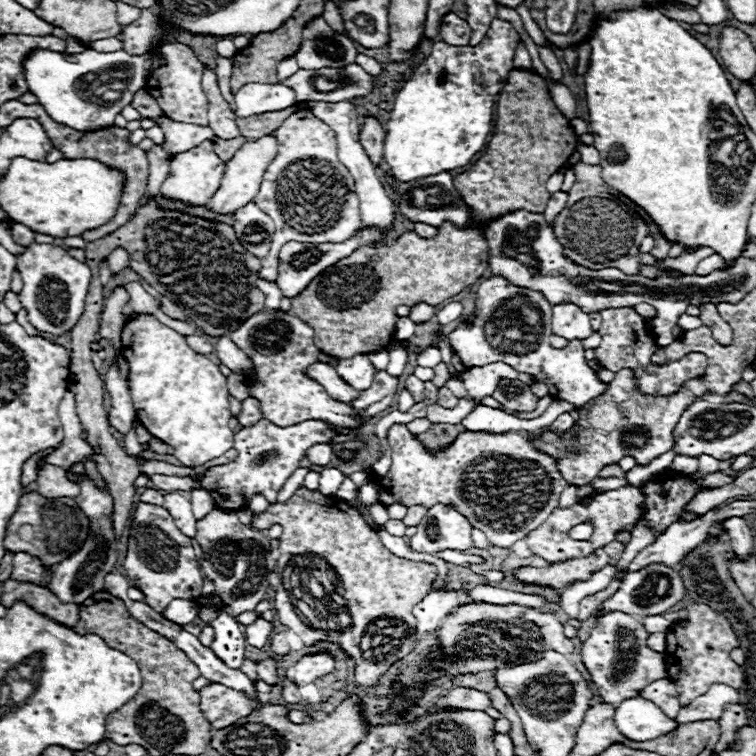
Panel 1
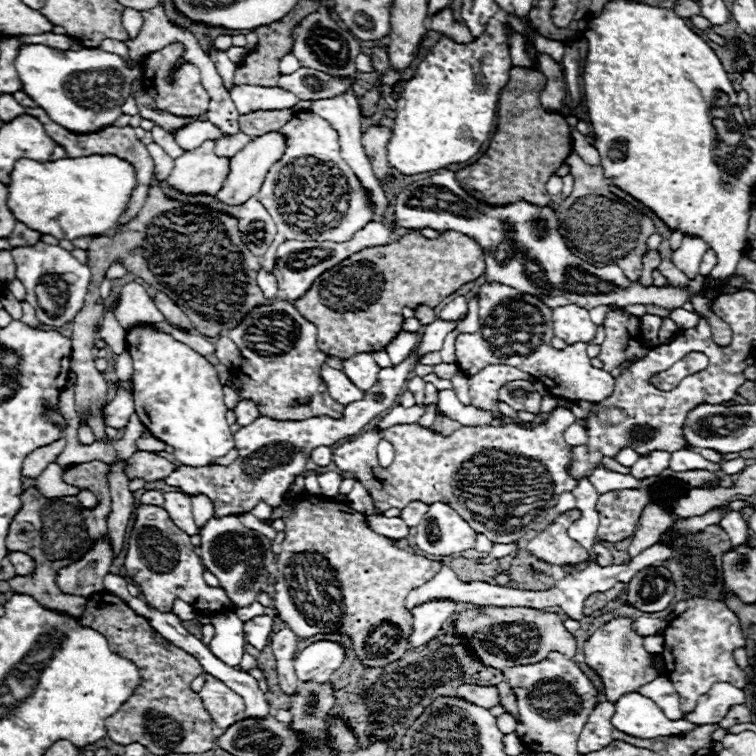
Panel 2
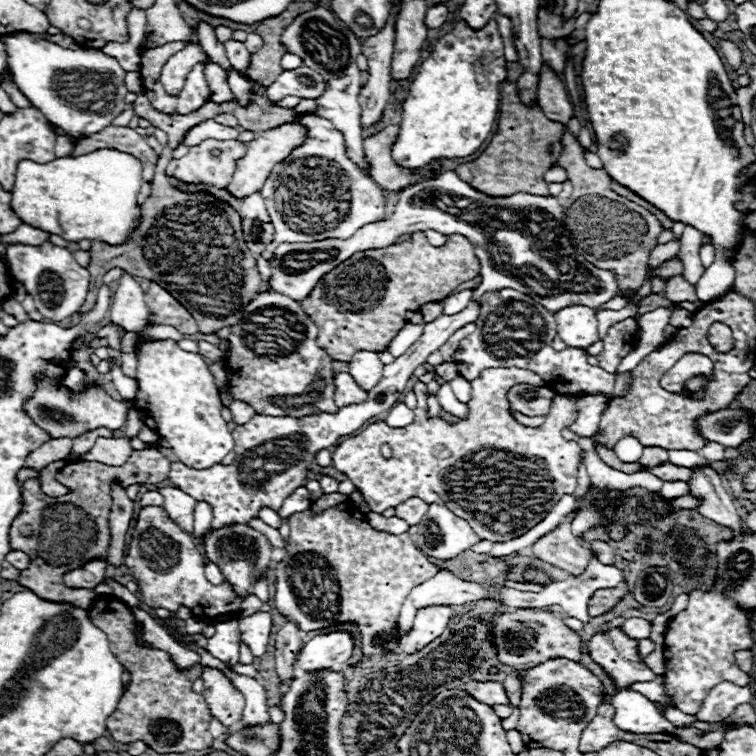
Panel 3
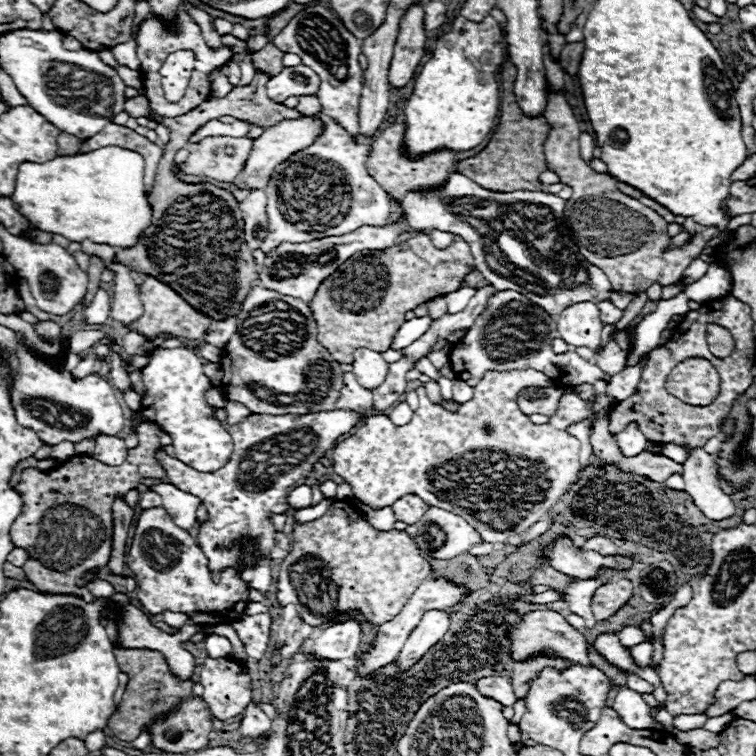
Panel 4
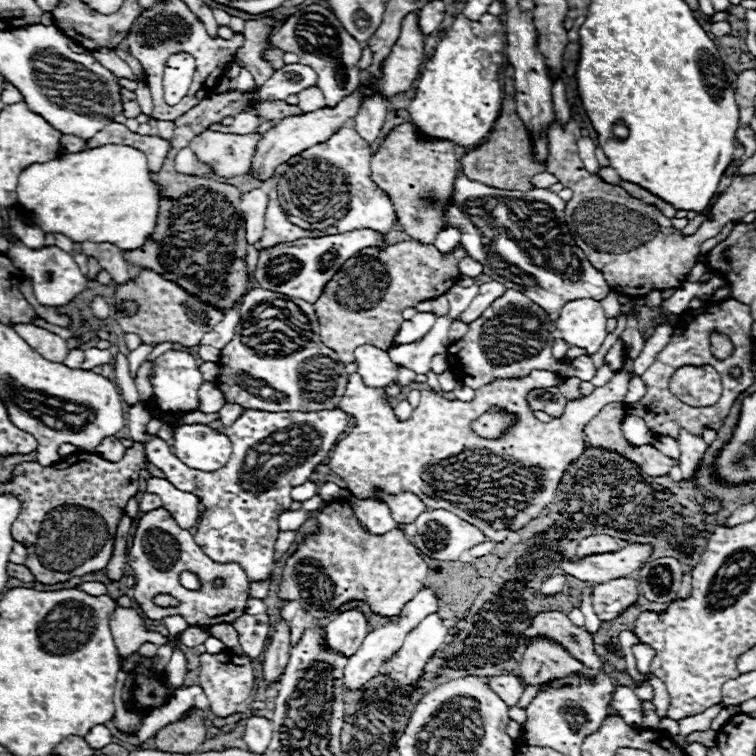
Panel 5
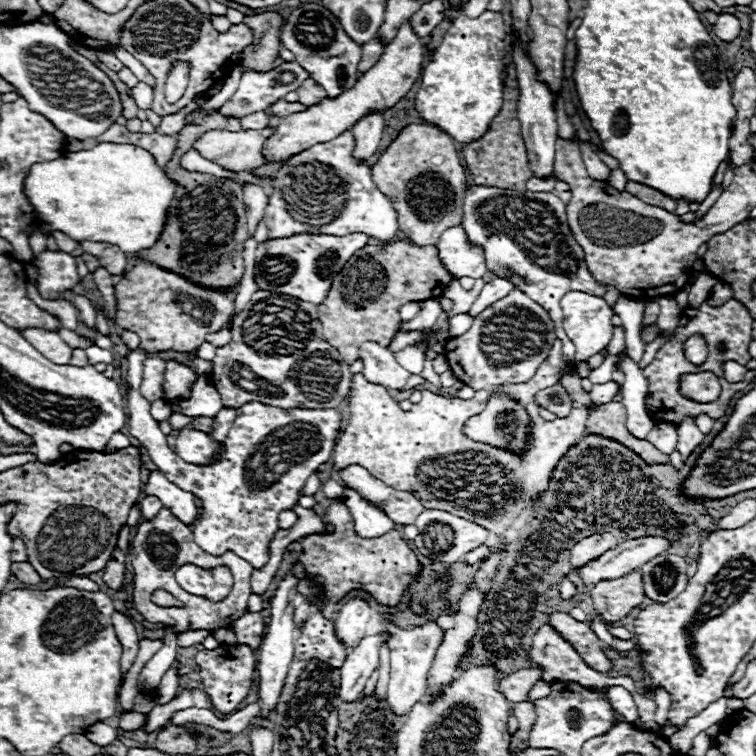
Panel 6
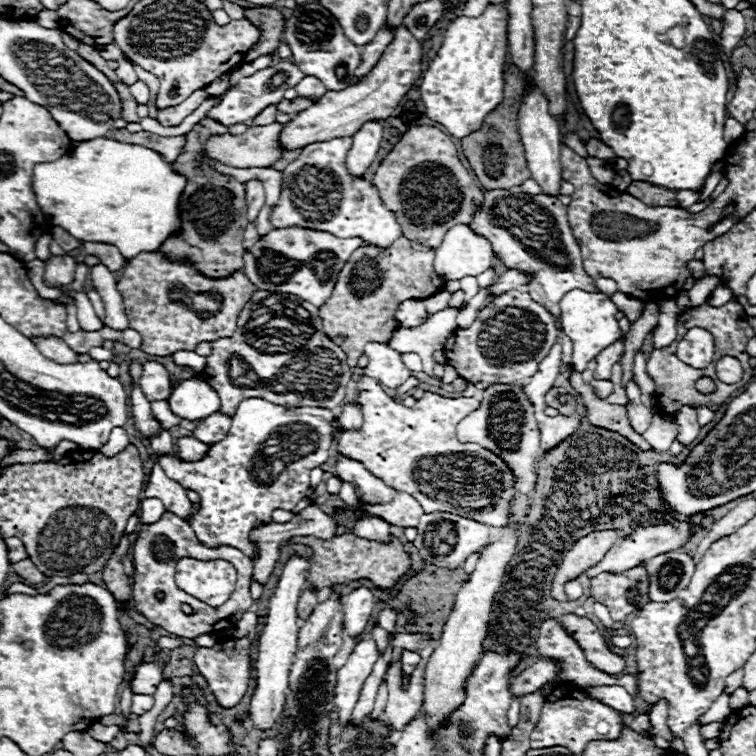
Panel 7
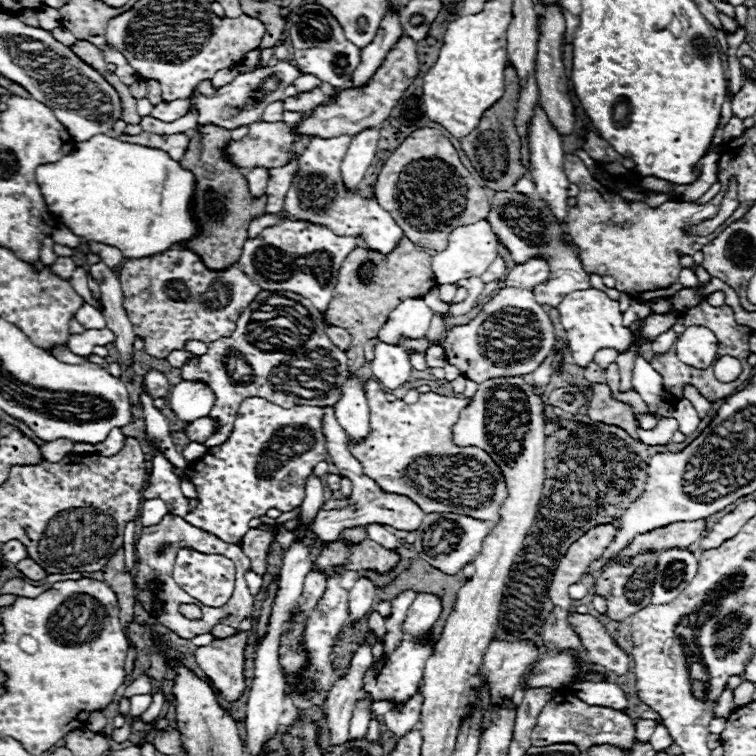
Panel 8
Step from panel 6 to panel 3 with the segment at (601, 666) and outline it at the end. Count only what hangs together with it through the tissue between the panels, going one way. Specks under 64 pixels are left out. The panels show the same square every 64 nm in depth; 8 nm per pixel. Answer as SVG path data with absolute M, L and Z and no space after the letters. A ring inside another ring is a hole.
M518 608L514 612L498 614L492 622L492 644L498 648L498 660L504 666L528 666L550 660L550 656L566 656L568 660L580 660L580 638L572 632L562 618L554 612L544 612L538 608Z

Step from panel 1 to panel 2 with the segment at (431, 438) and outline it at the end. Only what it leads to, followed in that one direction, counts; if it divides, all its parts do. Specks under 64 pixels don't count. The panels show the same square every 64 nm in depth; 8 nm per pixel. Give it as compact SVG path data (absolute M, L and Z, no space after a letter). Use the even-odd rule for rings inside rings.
M441 414L437 416L431 428L434 431L447 436L450 435L453 431L457 430L460 426L461 424L458 421Z

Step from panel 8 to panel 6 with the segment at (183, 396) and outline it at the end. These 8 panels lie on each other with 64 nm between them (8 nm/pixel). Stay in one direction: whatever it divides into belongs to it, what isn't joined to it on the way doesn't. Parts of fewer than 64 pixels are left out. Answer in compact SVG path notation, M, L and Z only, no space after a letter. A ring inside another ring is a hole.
M200 376L192 388L192 398L186 402L172 402L170 406L174 412L186 414L186 416L212 418L222 410L222 398L210 380L206 376Z

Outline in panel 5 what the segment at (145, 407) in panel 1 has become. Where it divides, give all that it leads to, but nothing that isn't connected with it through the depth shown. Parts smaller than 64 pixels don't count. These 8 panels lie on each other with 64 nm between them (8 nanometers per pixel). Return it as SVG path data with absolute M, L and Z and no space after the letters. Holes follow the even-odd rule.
M168 350L162 356L158 356L150 372L150 382L154 390L152 398L148 400L148 408L152 412L160 412L160 416L184 416L188 412L198 410L198 390L204 384L204 378L200 374L200 366L196 364L190 352ZM208 424L172 426L176 456L190 468L216 470L222 468L232 452L228 436Z

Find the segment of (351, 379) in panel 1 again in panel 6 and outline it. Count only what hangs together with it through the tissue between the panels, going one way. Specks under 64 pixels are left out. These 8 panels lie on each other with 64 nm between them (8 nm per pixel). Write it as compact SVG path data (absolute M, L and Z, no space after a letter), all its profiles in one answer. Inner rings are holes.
M364 342L358 350L358 358L364 362L364 378L372 384L380 384L384 388L402 390L410 372L404 370L396 360L394 354L374 342Z

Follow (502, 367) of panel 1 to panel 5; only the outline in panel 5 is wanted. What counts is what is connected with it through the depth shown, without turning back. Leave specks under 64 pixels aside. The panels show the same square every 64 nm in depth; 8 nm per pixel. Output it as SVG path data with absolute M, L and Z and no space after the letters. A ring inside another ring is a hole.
M660 326L654 336L646 340L640 356L634 360L632 372L622 370L590 396L568 400L564 414L552 422L538 422L526 406L526 392L560 384L558 376L544 370L534 370L524 378L494 380L478 388L470 402L448 402L422 390L420 406L406 422L394 418L390 404L380 398L380 390L364 386L358 374L350 374L338 408L354 418L354 428L334 446L328 466L344 478L346 488L356 498L378 500L376 488L384 494L414 492L426 506L446 508L486 532L488 540L502 542L508 532L524 528L554 500L566 468L580 458L584 426L602 410L602 406L624 400L630 376L642 376L654 362L654 354L658 354L670 338L672 326ZM492 406L516 414L518 420L502 432L500 438L488 440L476 436L470 424Z

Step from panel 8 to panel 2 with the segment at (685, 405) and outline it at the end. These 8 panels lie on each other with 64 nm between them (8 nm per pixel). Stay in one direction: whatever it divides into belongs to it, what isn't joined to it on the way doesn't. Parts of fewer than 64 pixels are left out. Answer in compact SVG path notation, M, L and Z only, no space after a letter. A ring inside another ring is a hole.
M730 512L730 514L726 514L726 516L722 518L720 526L728 532L730 542L732 542L734 548L738 548L738 546L750 542L748 524L746 524L746 520L742 518L742 514L738 514L738 512Z

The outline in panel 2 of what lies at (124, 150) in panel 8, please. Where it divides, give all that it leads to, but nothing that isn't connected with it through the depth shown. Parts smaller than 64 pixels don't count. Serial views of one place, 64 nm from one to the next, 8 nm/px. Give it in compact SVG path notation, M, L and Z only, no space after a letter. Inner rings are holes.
M116 156L60 158L54 162L20 158L16 160L10 182L6 184L6 204L18 222L58 240L104 236L118 230L116 220L128 206L134 184L134 168Z

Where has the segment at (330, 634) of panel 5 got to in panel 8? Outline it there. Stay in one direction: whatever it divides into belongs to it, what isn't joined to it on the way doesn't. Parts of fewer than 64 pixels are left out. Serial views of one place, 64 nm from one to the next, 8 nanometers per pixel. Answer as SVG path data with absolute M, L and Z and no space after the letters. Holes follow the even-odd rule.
M360 578L356 580L354 588L350 588L348 592L348 618L352 624L360 622L362 618L366 618L372 612L374 600L376 600L376 592L374 592L374 584L368 578Z

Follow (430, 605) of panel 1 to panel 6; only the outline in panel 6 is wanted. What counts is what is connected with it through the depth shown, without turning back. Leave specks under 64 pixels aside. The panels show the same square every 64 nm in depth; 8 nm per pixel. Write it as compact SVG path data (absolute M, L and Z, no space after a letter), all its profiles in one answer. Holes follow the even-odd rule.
M434 620L424 626L416 626L414 630L403 630L387 622L385 630L392 634L390 638L390 682L388 682L388 702L394 714L408 714L408 710L426 696L426 674L434 660L434 654L444 638L444 628L440 628Z

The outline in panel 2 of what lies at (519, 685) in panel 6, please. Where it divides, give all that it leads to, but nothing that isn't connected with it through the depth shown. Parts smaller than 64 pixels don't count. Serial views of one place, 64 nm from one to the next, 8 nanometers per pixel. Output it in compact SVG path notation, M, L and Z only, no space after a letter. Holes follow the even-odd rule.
M464 684L464 686L458 686L456 688L456 694L458 698L470 702L470 704L476 704L476 706L482 706L482 708L492 708L498 704L498 692L496 692L496 686L470 686L470 684Z

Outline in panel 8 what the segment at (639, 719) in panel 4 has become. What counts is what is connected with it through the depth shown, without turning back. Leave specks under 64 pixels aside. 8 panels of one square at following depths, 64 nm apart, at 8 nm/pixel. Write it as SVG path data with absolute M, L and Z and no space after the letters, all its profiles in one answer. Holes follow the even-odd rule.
M580 682L580 684L570 684L570 688L576 692L578 698L582 698L588 704L600 704L614 710L628 708L626 694L614 682Z

